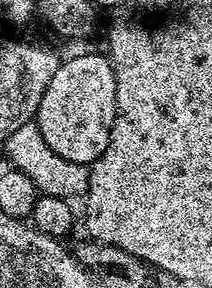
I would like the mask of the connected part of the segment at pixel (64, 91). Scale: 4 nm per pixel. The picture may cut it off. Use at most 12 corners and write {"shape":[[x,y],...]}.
{"shape":[[100,53],[61,60],[34,123],[52,151],[91,167],[116,118]]}

